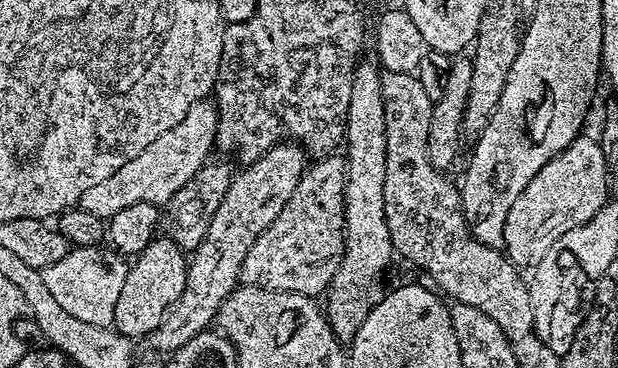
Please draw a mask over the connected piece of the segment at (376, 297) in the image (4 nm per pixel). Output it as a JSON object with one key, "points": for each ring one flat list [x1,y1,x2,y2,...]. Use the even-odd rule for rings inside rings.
{"points":[[357,64,350,87,346,130,346,180,344,182,344,253,327,287,326,316,337,340,350,343,366,315,384,298,384,272,394,258,384,210,386,179,386,111,380,86,381,70,375,64]]}

